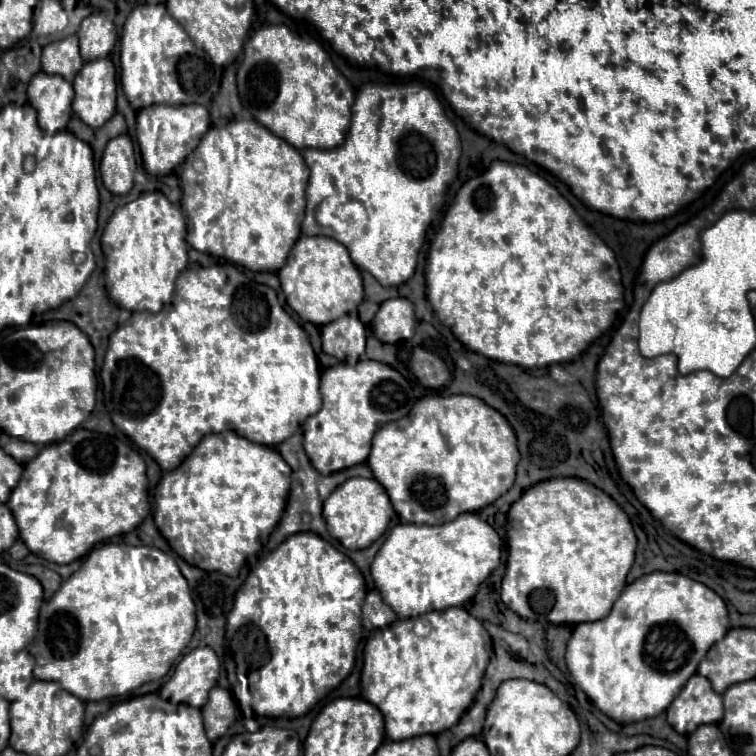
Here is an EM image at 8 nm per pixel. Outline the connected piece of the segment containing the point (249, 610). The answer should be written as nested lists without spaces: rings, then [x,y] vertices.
[[[296,533],[269,554],[259,560],[238,589],[226,621],[226,643],[236,661],[242,690],[237,700],[244,726],[250,733],[259,730],[257,718],[260,716],[306,715],[326,693],[350,675],[362,631],[362,603],[366,597],[360,569],[344,553],[314,533]]]

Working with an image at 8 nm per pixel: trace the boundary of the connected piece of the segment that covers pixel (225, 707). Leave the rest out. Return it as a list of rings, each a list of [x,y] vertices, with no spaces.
[[[214,687],[210,691],[208,703],[202,707],[202,717],[204,717],[204,729],[210,741],[216,741],[222,737],[228,729],[228,725],[234,721],[236,715],[236,703],[234,697],[228,689]]]

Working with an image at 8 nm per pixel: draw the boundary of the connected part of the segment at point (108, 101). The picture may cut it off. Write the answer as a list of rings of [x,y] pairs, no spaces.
[[[108,57],[84,63],[74,79],[74,113],[90,127],[102,127],[116,113],[116,69]]]

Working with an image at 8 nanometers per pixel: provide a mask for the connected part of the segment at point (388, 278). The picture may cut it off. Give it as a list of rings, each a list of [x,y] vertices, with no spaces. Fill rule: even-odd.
[[[366,83],[356,95],[352,107],[352,123],[342,145],[334,149],[304,149],[310,181],[306,187],[306,208],[302,233],[326,235],[340,241],[354,265],[376,277],[384,287],[402,285],[414,275],[418,249],[424,243],[428,225],[444,201],[444,193],[454,181],[460,157],[458,131],[444,115],[436,95],[424,85],[380,85]]]

